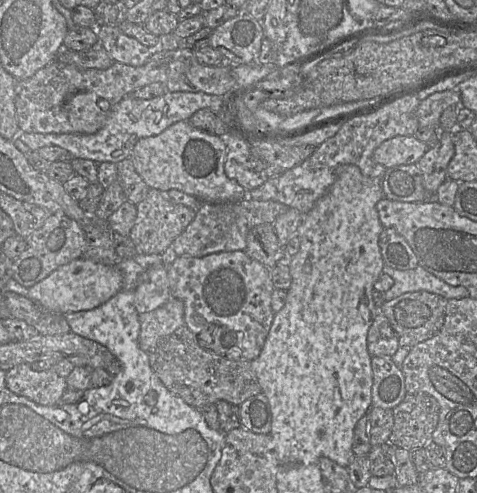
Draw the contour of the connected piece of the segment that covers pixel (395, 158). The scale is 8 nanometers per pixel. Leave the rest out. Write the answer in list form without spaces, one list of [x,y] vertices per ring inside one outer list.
[[[414,135],[396,136],[384,141],[374,150],[373,160],[386,168],[416,164],[428,149]]]

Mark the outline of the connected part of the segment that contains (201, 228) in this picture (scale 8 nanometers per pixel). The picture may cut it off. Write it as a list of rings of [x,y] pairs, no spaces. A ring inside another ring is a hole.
[[[247,198],[235,202],[203,203],[195,218],[174,240],[171,249],[175,256],[201,258],[219,252],[245,250],[248,232],[255,226],[274,223],[290,207],[280,202],[256,201]]]

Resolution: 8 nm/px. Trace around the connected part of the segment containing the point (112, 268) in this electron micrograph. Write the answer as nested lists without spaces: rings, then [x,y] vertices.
[[[81,257],[60,266],[33,285],[25,297],[49,312],[65,315],[94,309],[114,297],[122,288],[123,276],[116,265],[104,265]]]

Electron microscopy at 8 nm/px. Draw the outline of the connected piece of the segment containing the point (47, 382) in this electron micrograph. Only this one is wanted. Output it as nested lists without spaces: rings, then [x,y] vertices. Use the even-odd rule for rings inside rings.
[[[19,364],[7,370],[6,386],[37,404],[51,406],[59,401],[67,389],[67,382],[54,370],[34,371],[30,364]]]

